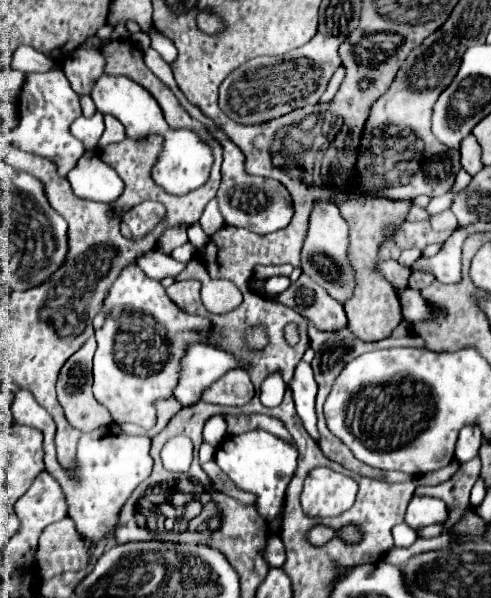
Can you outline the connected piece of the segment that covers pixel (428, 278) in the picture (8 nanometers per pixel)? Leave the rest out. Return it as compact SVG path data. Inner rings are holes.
M414 268L412 274L410 274L410 278L408 278L408 288L412 288L412 290L422 290L422 288L430 286L434 280L436 280L436 278L434 278L432 272L428 272L428 270L424 270L424 268Z

